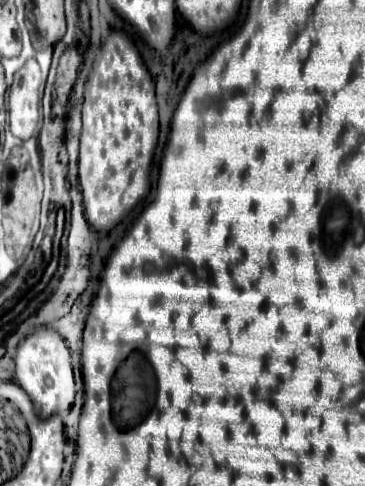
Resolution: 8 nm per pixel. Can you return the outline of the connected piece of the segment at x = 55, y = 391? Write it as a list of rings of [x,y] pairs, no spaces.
[[[38,328],[34,334],[24,338],[24,342],[18,346],[16,352],[16,382],[28,392],[34,404],[34,412],[40,418],[48,418],[72,406],[76,386],[70,364],[70,350],[56,330]]]

